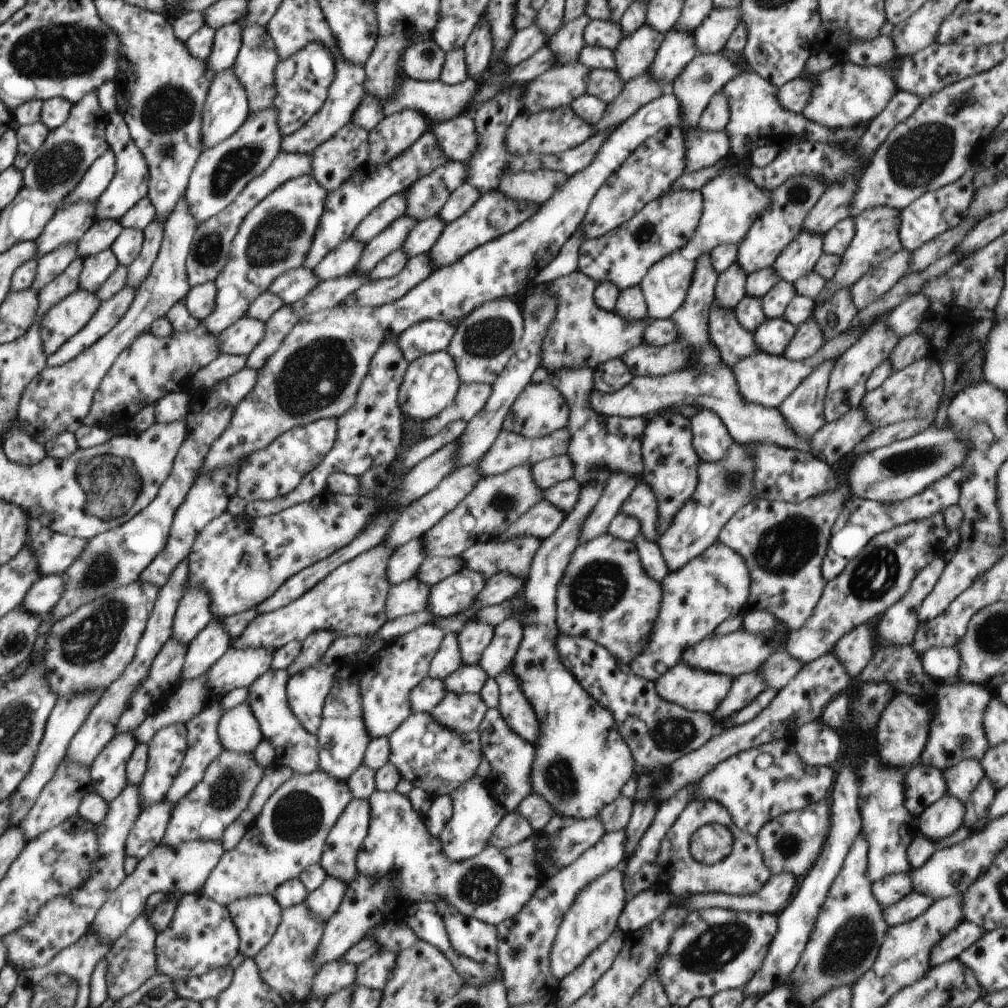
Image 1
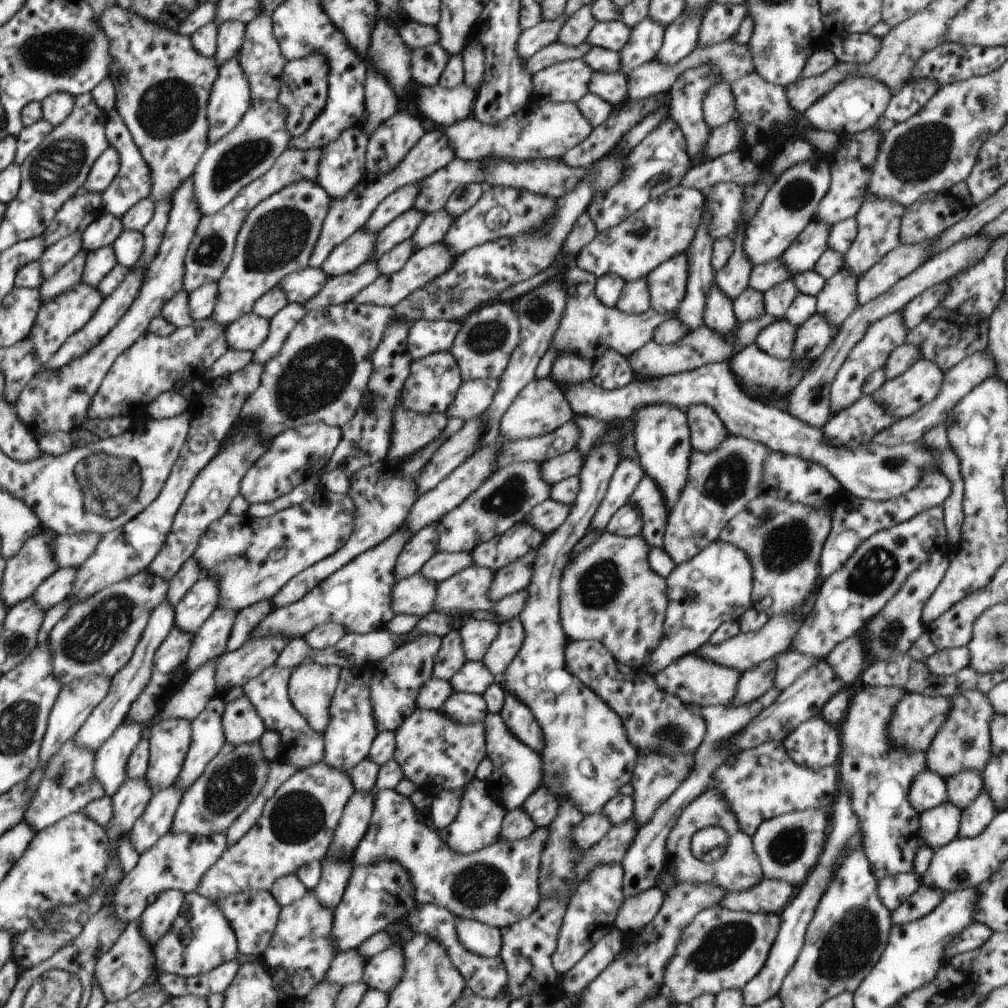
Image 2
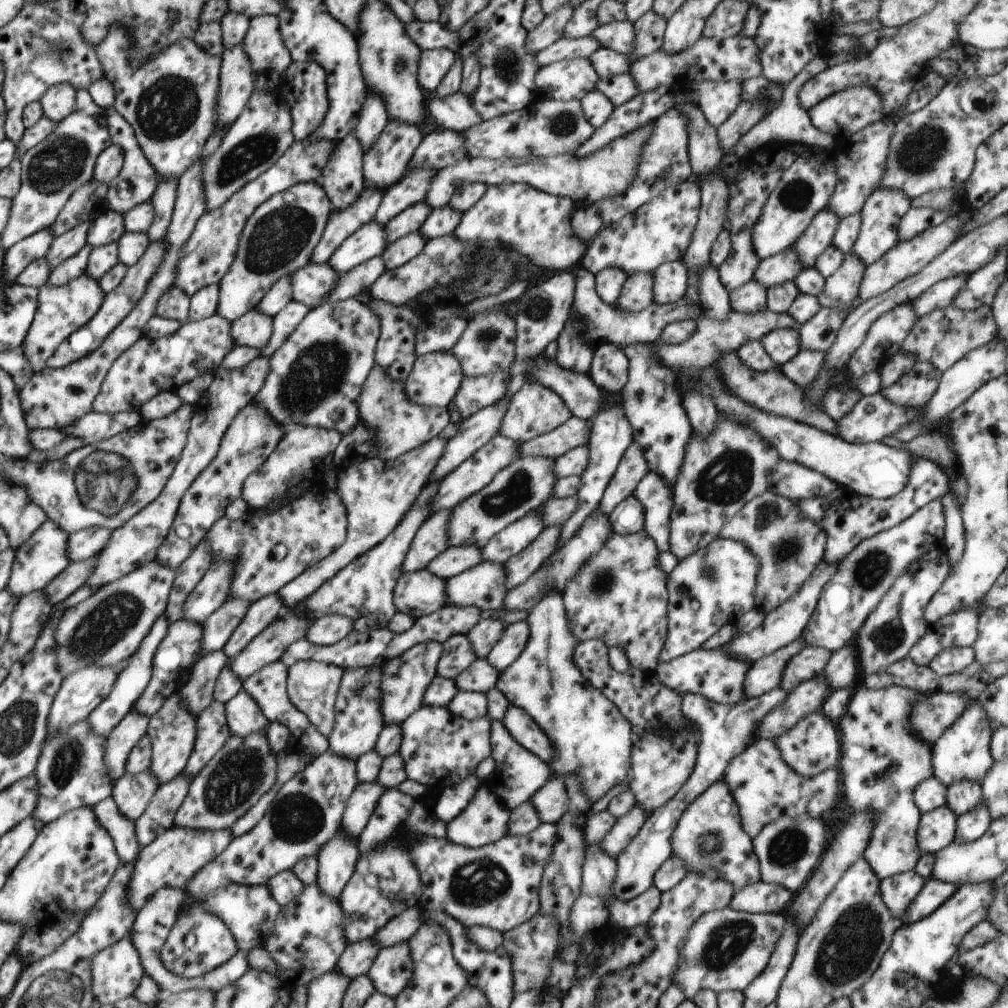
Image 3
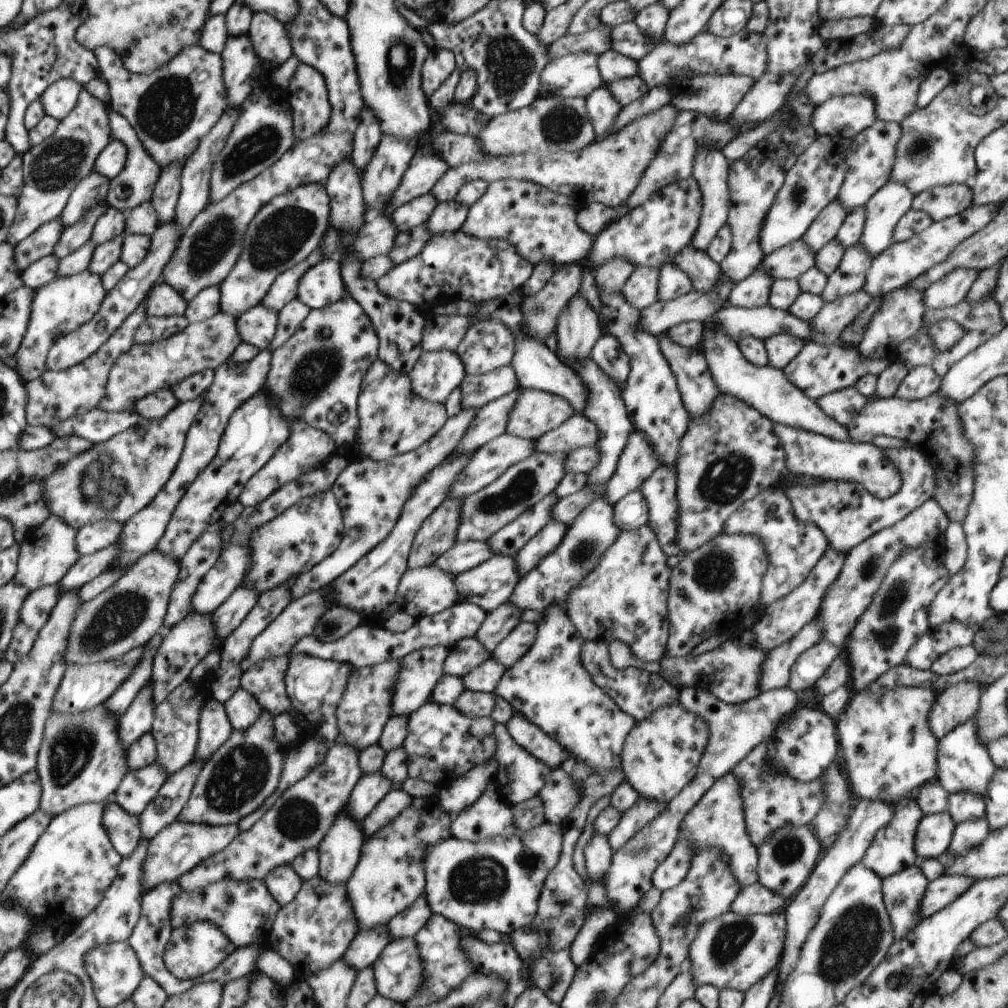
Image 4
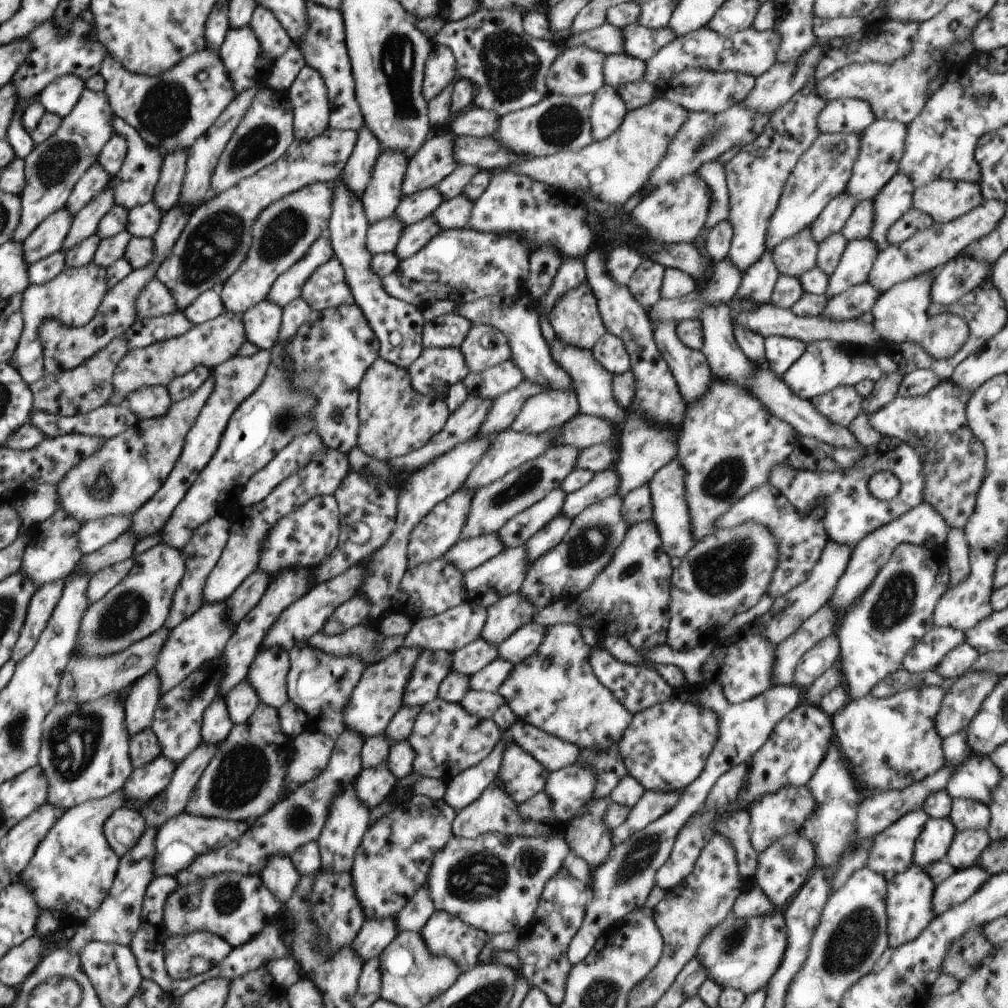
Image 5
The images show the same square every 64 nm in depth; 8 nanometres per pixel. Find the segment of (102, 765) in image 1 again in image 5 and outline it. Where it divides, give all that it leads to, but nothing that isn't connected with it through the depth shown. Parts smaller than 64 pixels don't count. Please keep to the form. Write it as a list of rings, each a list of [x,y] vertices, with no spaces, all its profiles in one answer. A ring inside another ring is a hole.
[[[156,668],[141,676],[130,688],[124,700],[127,712],[128,734],[134,736],[146,728],[151,728],[158,701],[162,695],[160,678]]]

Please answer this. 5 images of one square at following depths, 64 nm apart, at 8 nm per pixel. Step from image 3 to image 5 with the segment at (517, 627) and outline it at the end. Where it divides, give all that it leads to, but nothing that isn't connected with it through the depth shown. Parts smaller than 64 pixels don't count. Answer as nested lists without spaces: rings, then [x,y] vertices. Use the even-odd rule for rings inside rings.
[[[535,622],[524,624],[522,628],[518,628],[512,636],[498,646],[498,659],[508,660],[514,665],[524,662],[538,650],[546,632],[548,632],[548,626],[542,626]]]

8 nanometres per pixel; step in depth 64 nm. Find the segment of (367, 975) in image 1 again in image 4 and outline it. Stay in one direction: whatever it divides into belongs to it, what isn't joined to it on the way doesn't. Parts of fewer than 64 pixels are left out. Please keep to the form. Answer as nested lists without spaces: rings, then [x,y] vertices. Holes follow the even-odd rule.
[[[413,937],[396,938],[374,961],[378,994],[406,1006],[422,990],[424,974],[420,952]]]

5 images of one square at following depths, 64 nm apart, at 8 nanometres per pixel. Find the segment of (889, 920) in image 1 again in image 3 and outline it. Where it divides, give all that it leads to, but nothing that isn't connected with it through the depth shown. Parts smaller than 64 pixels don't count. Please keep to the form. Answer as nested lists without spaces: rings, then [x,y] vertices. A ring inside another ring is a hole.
[[[936,878],[928,879],[922,890],[918,892],[918,896],[912,900],[912,904],[906,908],[906,912],[902,916],[902,924],[916,922],[932,914],[946,900],[950,900],[959,888],[960,886],[956,886],[952,882],[942,882]]]

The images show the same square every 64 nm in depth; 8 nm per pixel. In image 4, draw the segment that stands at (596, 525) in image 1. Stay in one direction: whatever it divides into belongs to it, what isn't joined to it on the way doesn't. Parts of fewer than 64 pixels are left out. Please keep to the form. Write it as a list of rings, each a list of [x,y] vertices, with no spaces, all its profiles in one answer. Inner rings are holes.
[[[632,432],[620,454],[616,470],[607,482],[604,500],[614,506],[627,494],[639,490],[644,480],[650,478],[660,466],[662,464],[652,452],[646,436],[640,432]]]

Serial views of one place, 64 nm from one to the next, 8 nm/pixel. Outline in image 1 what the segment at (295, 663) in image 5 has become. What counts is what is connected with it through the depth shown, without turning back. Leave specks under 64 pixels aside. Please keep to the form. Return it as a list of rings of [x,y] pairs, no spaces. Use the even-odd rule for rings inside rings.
[[[319,662],[294,676],[289,676],[288,706],[310,734],[316,734],[320,728],[322,708],[330,694],[330,688],[334,684],[334,674],[338,672],[339,667],[337,664]]]

